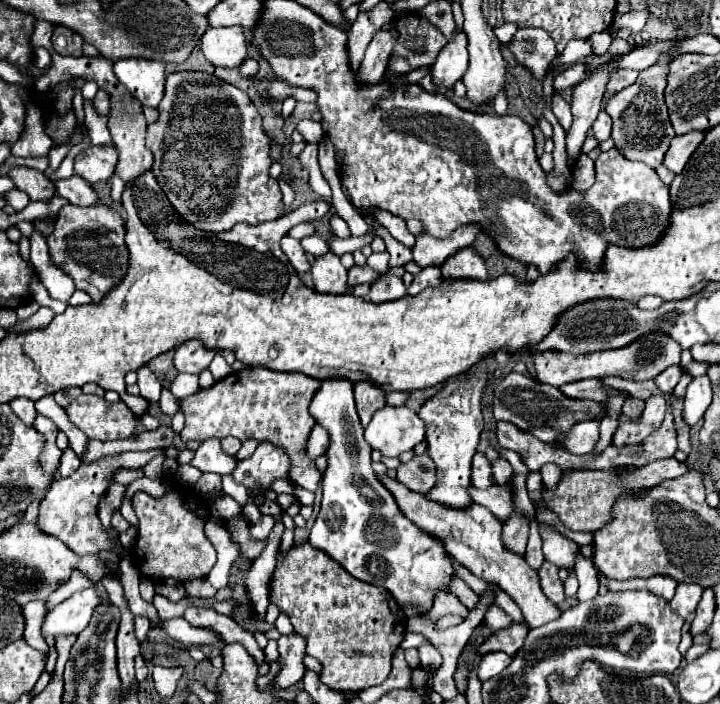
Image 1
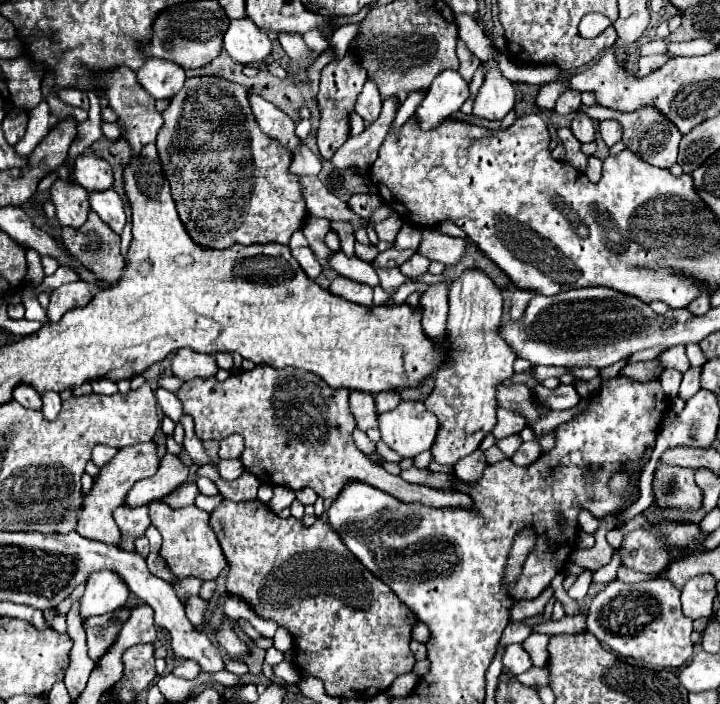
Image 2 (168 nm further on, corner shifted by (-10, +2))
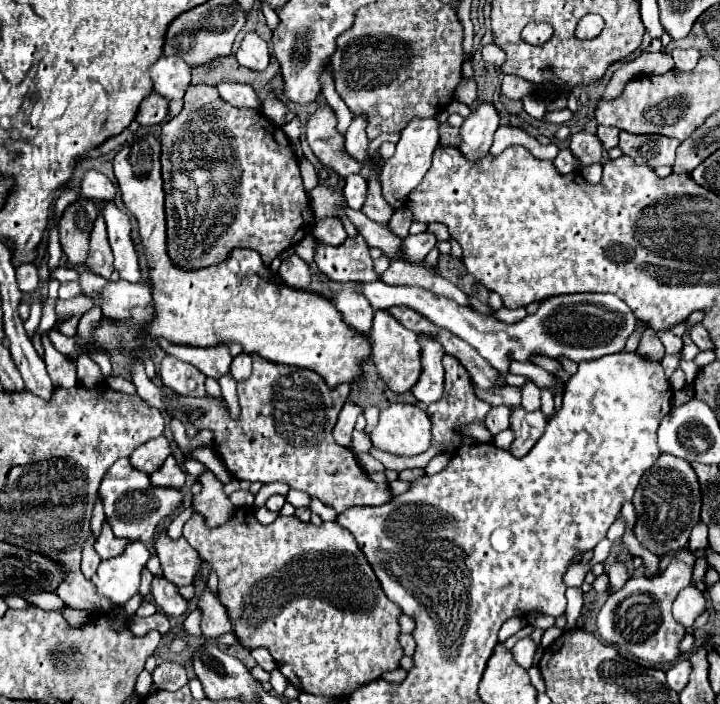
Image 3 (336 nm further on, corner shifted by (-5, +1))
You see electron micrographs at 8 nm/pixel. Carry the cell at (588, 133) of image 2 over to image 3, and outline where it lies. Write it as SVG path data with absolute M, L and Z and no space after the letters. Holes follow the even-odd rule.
M577 131L577 133L573 133L571 139L569 139L569 149L571 149L573 155L579 159L581 165L601 163L603 147L601 147L599 139L597 139L593 133L587 133L587 131Z

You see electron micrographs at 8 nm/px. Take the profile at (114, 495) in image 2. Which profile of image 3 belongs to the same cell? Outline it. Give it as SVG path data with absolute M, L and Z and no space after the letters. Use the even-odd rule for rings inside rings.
M161 435L161 437L155 437L155 439L151 439L151 441L139 445L139 447L131 453L129 461L131 461L131 465L133 465L137 471L149 475L149 473L153 473L155 469L159 469L169 455L171 455L169 439Z

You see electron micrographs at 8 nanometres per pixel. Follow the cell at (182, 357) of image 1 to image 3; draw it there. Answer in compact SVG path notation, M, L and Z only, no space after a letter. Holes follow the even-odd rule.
M165 355L165 359L161 361L159 373L161 373L163 385L171 387L175 393L193 395L193 397L207 395L205 393L205 375L199 369L195 369L191 363Z

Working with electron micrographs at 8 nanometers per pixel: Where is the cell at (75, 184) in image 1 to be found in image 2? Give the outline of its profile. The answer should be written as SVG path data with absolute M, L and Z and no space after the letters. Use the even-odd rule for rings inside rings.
M112 188L104 190L104 192L92 192L90 194L90 206L106 224L110 224L110 228L118 236L122 234L122 228L126 224L124 202Z

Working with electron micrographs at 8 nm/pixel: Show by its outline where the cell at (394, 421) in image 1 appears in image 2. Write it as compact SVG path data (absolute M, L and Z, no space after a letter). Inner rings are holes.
M400 402L394 410L378 416L382 440L402 458L414 458L432 448L438 420L422 402Z

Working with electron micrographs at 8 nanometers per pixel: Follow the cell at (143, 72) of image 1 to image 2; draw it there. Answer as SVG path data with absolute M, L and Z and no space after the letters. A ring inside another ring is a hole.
M148 58L146 64L136 72L138 82L144 86L148 94L154 98L172 98L184 86L186 74L184 68L176 62Z

